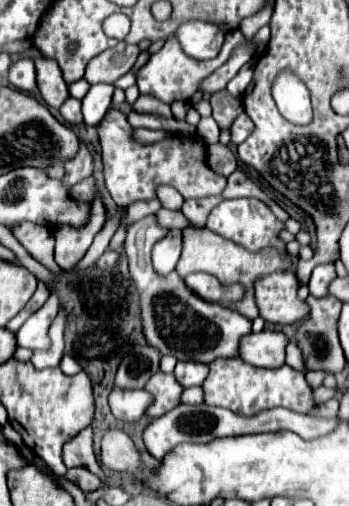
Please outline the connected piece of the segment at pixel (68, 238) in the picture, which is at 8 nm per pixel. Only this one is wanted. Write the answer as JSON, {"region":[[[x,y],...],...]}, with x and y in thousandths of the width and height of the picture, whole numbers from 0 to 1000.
{"region":[[[275,389],[264,401],[264,425],[246,449],[212,453],[212,449],[166,449],[155,457],[160,468],[160,492],[155,492],[155,512],[172,532],[201,536],[246,500],[246,492],[264,484],[269,464],[292,453],[304,437],[298,405],[292,393]]]}

